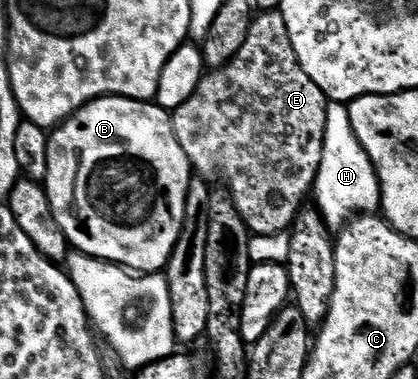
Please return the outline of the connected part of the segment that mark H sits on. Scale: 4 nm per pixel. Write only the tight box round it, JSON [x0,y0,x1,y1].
[312,110,382,230]

